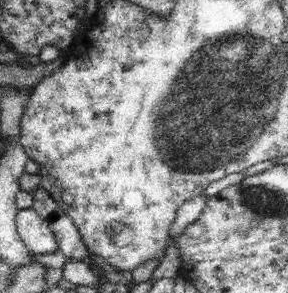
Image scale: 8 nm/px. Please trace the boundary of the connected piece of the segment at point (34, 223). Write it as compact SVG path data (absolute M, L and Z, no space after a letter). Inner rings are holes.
M31 207L18 211L16 228L25 246L34 254L55 253L57 251L58 244L53 230Z

